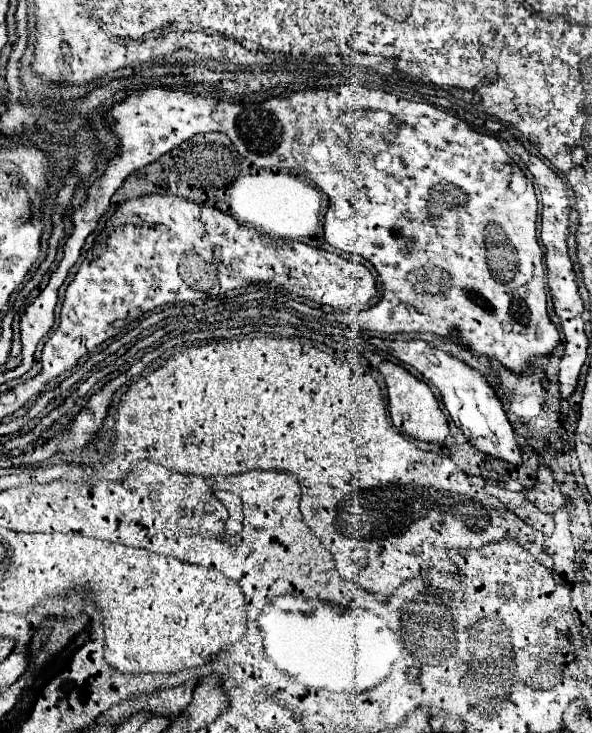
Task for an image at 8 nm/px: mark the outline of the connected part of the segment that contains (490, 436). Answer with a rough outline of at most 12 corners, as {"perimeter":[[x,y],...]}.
{"perimeter":[[431,347],[431,383],[477,449],[521,465],[515,431],[477,369]]}

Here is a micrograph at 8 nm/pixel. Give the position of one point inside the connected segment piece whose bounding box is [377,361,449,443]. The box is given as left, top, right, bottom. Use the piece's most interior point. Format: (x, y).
(414, 410)

